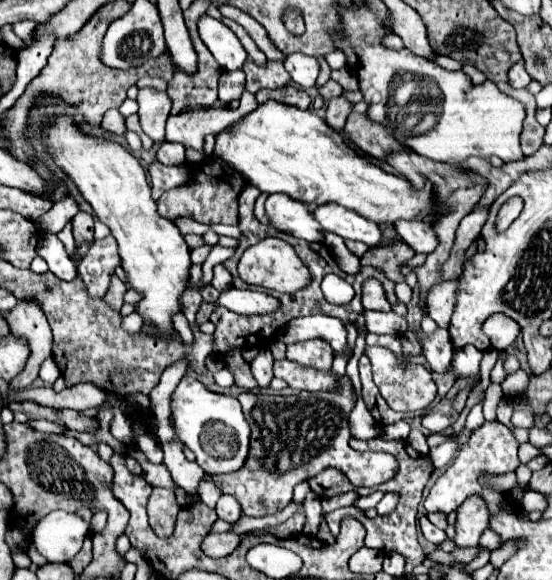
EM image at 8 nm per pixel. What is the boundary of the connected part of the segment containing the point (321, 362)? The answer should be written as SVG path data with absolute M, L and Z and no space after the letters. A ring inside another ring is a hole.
M312 338L312 340L306 340L306 342L288 344L286 358L292 360L292 362L298 362L300 366L328 372L332 368L334 352L330 350L328 342L322 342L320 338Z

